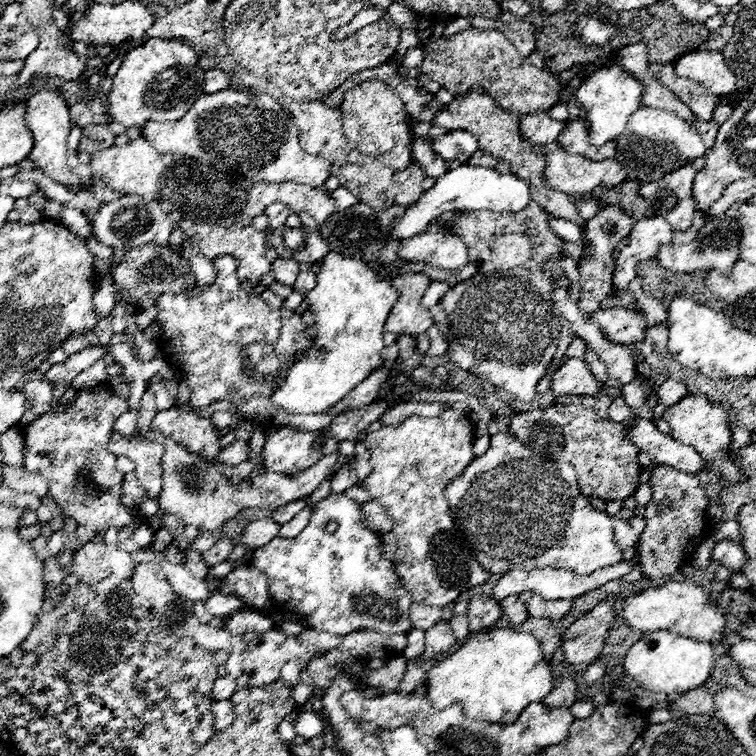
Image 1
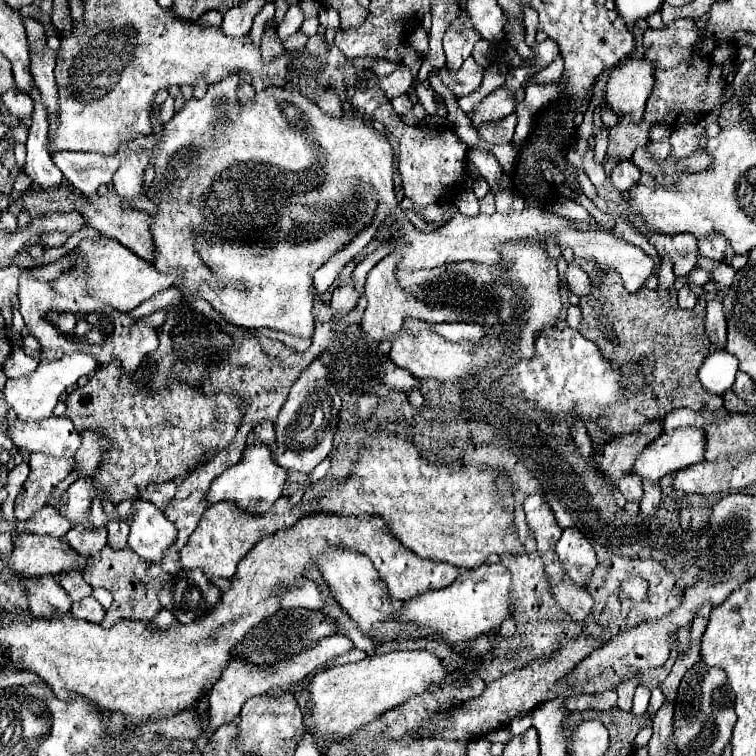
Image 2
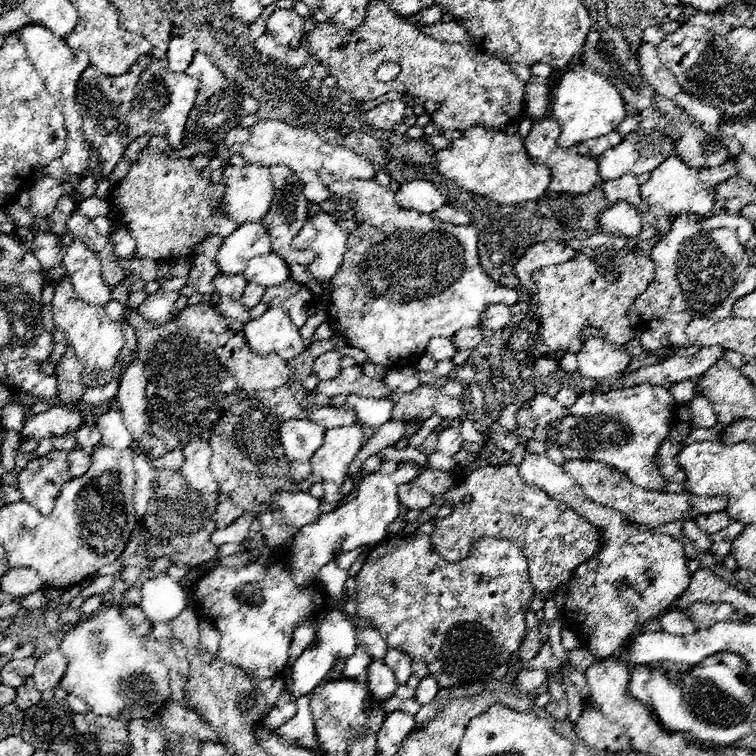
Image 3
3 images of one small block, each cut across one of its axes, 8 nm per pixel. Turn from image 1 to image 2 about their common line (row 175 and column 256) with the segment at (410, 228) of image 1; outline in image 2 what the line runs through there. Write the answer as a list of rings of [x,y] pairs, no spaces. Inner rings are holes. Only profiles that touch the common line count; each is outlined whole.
[[[252,444],[244,450],[242,462],[228,468],[212,482],[210,490],[206,492],[206,502],[208,506],[212,506],[222,500],[232,500],[250,514],[264,514],[282,496],[284,480],[286,480],[286,470],[282,470],[272,462],[272,450],[268,446]]]

